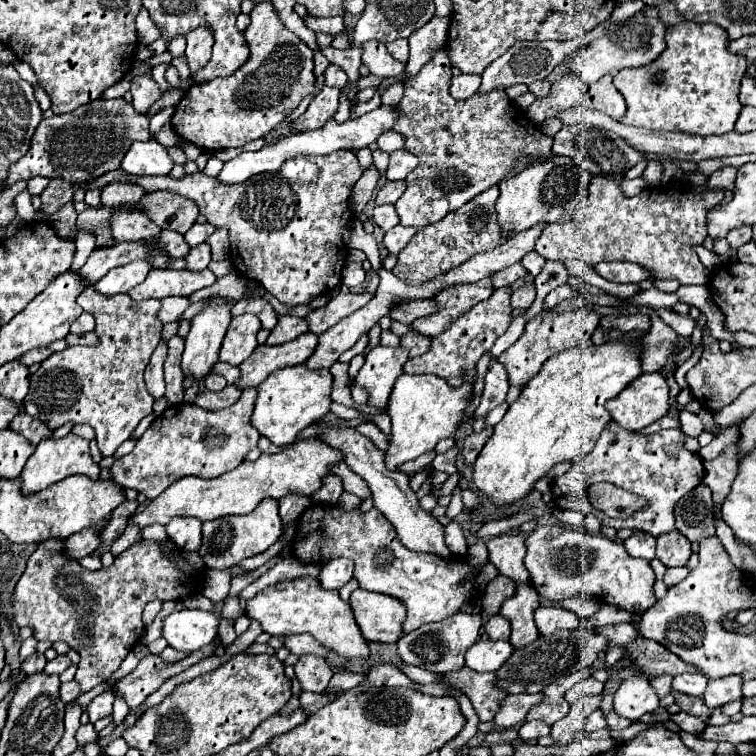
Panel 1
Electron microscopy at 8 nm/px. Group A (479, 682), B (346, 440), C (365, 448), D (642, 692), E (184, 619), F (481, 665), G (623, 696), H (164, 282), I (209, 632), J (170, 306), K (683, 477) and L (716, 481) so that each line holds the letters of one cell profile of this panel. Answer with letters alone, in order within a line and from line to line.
A
B C
D G
E I
F
H
J
K
L

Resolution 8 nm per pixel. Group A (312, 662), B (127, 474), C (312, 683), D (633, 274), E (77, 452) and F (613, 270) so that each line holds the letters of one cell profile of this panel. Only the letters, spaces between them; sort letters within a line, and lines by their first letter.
A C
B
D F
E

